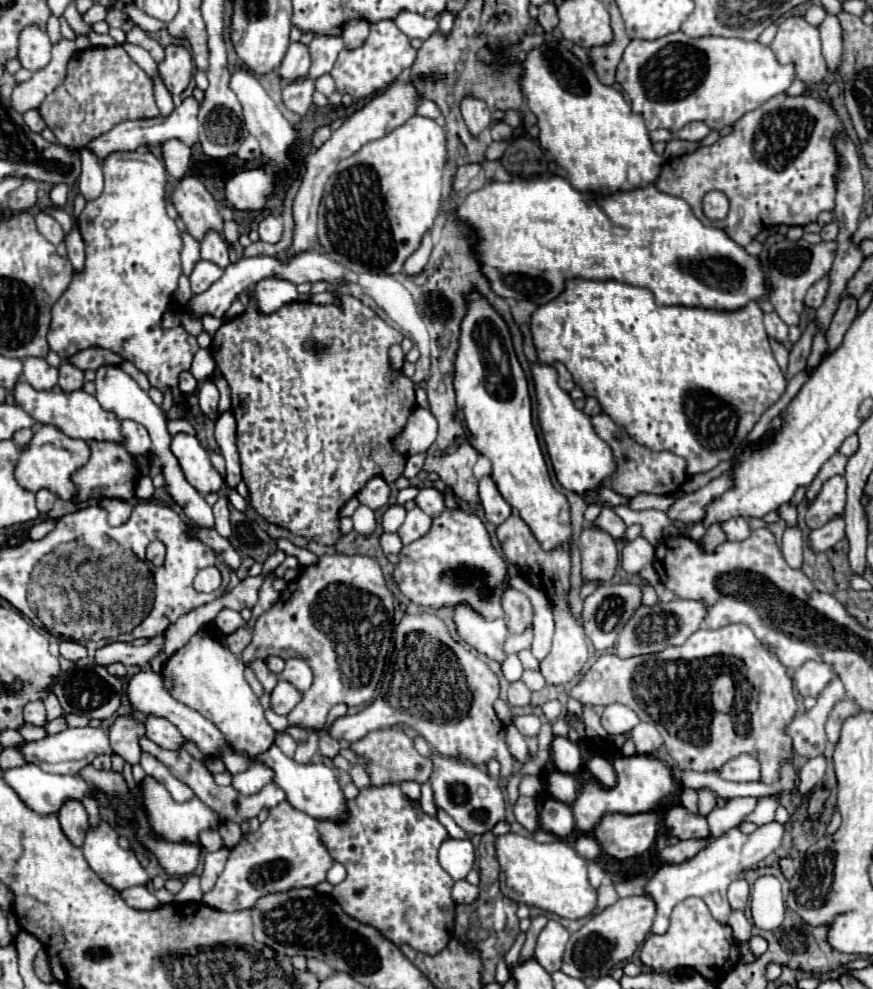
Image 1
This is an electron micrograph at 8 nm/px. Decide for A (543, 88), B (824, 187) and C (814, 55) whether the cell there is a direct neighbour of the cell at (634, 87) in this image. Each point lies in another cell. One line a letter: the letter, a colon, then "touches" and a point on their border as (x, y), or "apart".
A: touches (633, 112)
B: touches (758, 107)
C: touches (783, 62)

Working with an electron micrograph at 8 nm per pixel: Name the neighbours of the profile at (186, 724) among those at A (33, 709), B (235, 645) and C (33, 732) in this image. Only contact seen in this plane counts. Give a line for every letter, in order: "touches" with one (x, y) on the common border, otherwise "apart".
A: apart
B: apart
C: apart

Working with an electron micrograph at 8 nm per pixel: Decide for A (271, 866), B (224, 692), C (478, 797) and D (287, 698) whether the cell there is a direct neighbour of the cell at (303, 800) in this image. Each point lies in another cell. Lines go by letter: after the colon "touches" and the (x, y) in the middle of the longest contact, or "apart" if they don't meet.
A: touches (301, 810)
B: touches (264, 751)
C: apart
D: apart

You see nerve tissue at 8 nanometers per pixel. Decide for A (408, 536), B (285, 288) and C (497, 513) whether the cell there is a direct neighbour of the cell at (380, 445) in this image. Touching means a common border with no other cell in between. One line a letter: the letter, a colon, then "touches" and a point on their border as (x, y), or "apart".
A: apart
B: touches (274, 311)
C: apart

